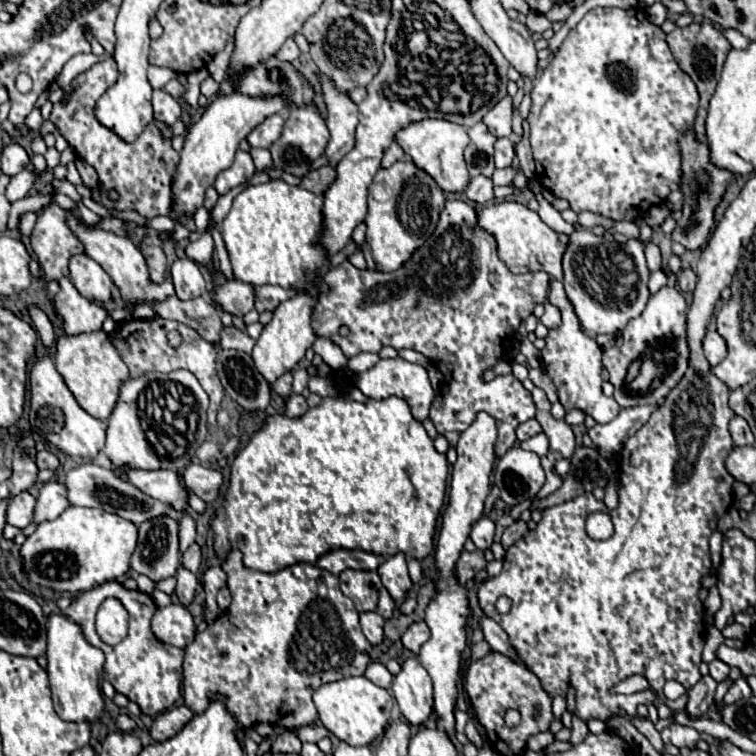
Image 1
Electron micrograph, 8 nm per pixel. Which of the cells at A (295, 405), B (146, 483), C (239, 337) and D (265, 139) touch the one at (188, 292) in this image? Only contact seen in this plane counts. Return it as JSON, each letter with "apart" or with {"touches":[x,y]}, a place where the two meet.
{"A":"apart","B":"apart","C":"apart","D":"apart"}

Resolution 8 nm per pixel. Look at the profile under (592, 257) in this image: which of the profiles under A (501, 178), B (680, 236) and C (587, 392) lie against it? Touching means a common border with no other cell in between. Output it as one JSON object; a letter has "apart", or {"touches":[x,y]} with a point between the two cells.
{"A":"apart","B":"apart","C":{"touches":[575,312]}}

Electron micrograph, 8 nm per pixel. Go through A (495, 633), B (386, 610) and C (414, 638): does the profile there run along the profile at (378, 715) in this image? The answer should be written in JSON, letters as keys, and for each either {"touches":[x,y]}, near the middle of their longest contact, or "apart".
{"A":"apart","B":"apart","C":"apart"}

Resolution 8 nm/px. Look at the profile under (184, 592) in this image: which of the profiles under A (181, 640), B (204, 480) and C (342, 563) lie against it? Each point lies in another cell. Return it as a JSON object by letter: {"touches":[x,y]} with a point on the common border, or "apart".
{"A":{"touches":[182,604]},"B":"apart","C":"apart"}

